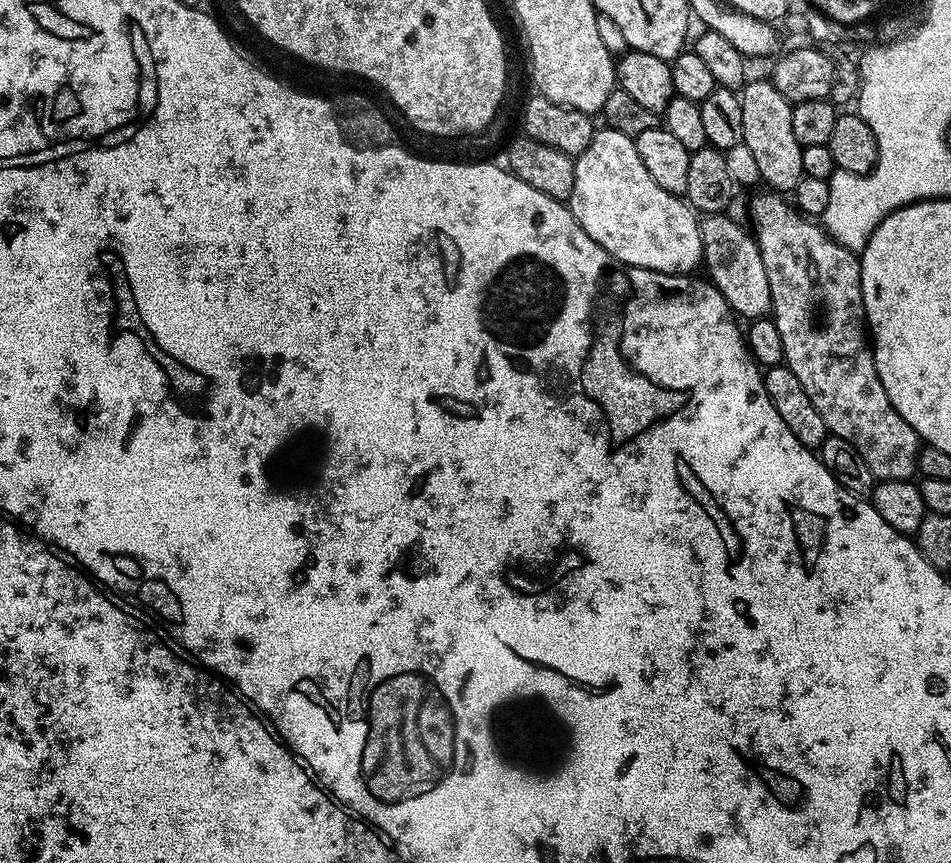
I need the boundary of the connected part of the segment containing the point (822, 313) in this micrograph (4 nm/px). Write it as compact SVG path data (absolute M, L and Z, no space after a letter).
M771 190L763 191L753 198L752 208L750 204L750 216L752 212L752 220L756 223L754 235L760 247L762 263L766 265L766 279L770 282L770 298L772 299L770 315L778 326L778 335L782 338L784 363L787 364L790 370L794 370L798 382L802 382L810 402L814 402L818 414L822 414L822 422L826 422L829 433L838 438L846 438L846 442L850 442L850 446L854 446L854 450L858 450L858 454L862 454L862 459L866 462L866 466L870 466L870 470L876 475L877 481L913 479L917 475L916 459L920 453L922 441L919 434L908 425L906 418L902 418L902 414L898 414L898 410L894 410L894 406L886 394L886 386L882 386L882 378L878 378L876 360L872 356L870 336L866 331L864 299L862 298L862 286L860 285L860 256L855 252L851 252L848 248L843 248L834 237L828 235L827 231L815 219L801 214L783 195Z

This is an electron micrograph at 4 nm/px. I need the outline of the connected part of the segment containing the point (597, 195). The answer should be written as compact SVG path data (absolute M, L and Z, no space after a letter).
M606 128L593 136L590 146L575 157L575 162L574 190L566 203L582 230L586 230L586 234L590 234L590 238L594 238L594 242L598 242L613 261L621 260L621 265L630 268L649 268L671 276L692 274L695 268L701 267L704 251L697 213L681 197L662 190L662 186L650 178L646 166L642 166L642 158L638 158L633 137Z

